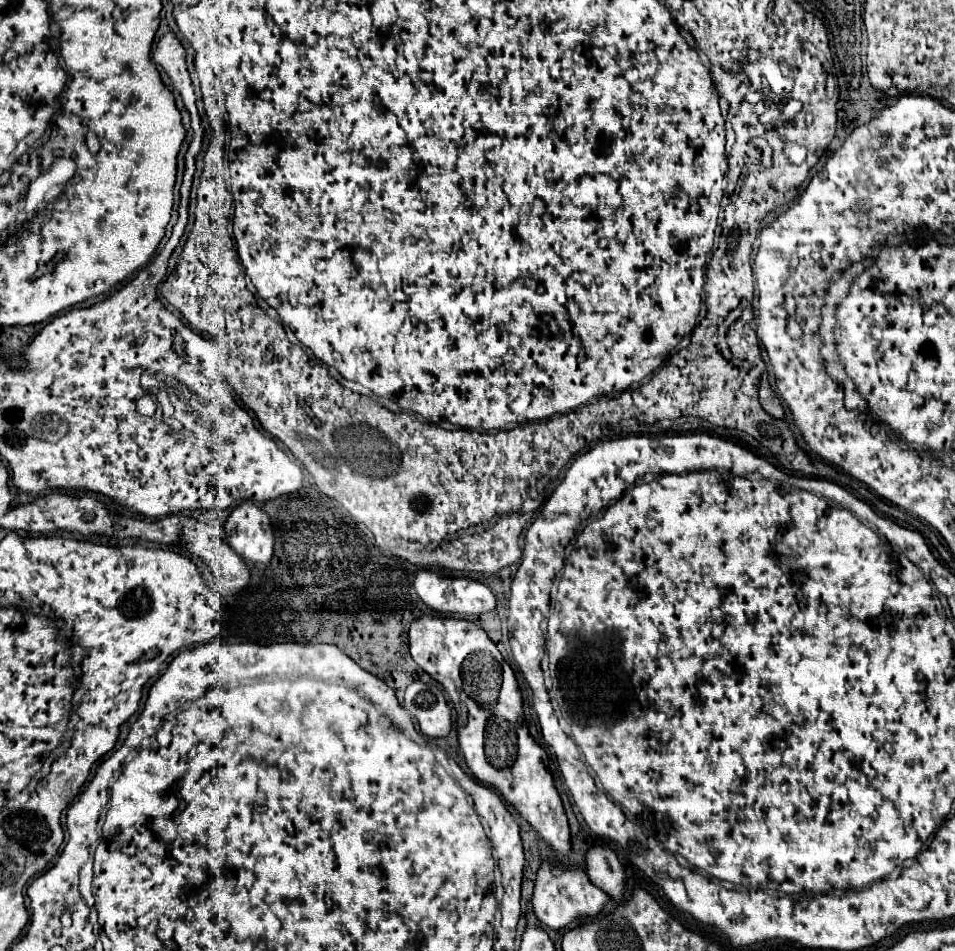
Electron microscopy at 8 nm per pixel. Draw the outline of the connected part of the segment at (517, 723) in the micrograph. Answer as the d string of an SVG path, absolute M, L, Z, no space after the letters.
M423 615L409 627L409 649L413 661L449 693L457 711L459 747L475 779L499 791L555 849L555 855L565 861L571 849L571 835L549 758L523 723L521 691L497 645L473 621Z

